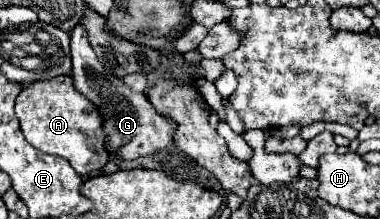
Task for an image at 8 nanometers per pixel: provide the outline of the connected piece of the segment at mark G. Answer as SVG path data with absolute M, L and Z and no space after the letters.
M75 26L71 32L71 60L73 60L73 86L93 102L103 118L105 130L105 150L117 160L137 160L143 156L153 156L161 150L175 146L177 124L163 114L159 114L145 94L133 92L121 78L103 78L105 66L97 60L97 54L89 46L87 32L83 26Z

